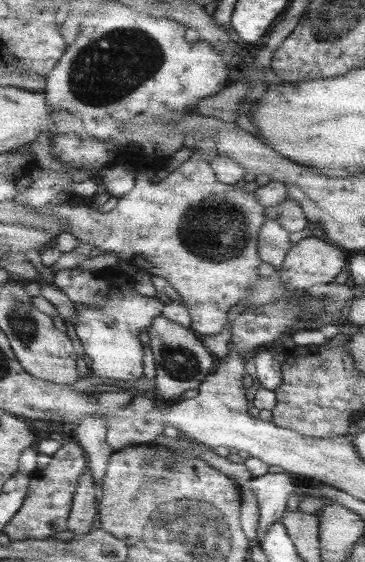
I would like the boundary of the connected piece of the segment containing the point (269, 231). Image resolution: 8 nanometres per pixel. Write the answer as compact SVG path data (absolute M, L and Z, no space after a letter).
M268 220L262 228L260 256L262 256L264 262L274 266L274 270L276 270L274 278L280 276L280 272L284 268L284 262L286 262L286 256L294 248L290 234L292 232L288 232L288 228L280 220Z

